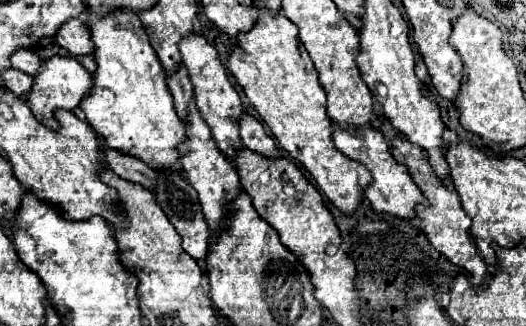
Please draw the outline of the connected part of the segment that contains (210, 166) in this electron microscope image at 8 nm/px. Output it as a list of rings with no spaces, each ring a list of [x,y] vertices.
[[[194,98],[188,104],[188,120],[186,120],[186,140],[178,146],[178,162],[182,166],[182,172],[186,174],[188,182],[194,186],[194,190],[198,192],[198,200],[202,204],[202,212],[206,216],[208,226],[212,228],[212,232],[220,230],[220,222],[222,222],[222,214],[224,214],[224,206],[236,198],[236,194],[240,192],[240,182],[238,182],[238,174],[234,170],[234,166],[230,164],[230,160],[224,156],[224,152],[216,146],[208,124],[200,118],[198,110],[196,110],[196,102]]]

